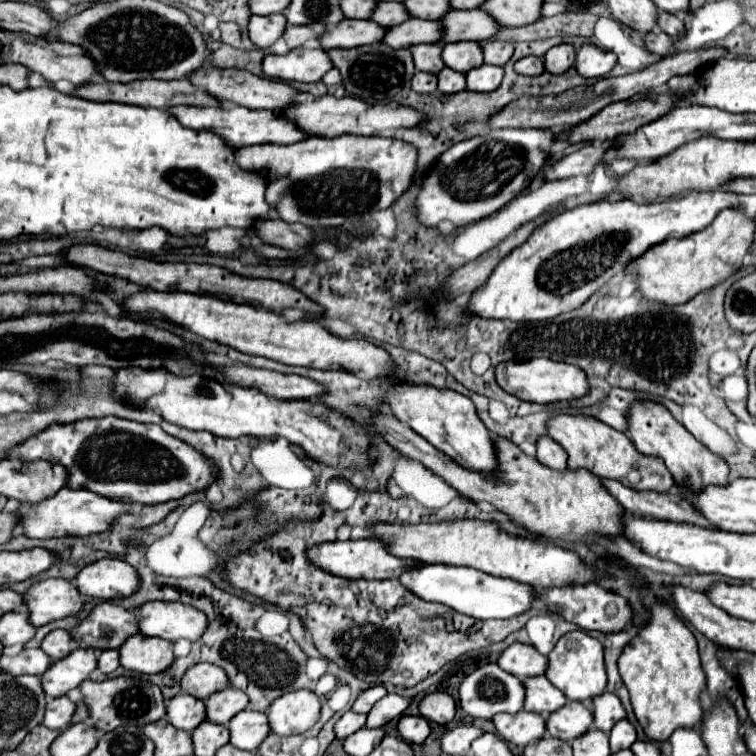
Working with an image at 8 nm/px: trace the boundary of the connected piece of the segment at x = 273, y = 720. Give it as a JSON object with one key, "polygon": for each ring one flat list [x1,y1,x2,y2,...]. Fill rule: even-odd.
{"polygon":[[301,689,277,697,265,711,269,729,275,735,305,733,319,719,319,699,313,691]]}

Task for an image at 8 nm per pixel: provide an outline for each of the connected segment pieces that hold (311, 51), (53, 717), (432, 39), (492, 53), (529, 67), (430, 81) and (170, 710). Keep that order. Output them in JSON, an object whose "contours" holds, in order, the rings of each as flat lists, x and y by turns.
{"contours":[[[297,47,285,55,265,55,261,71,269,79,315,83,333,67,321,47]],[[63,695,63,697,49,699,45,717,43,717,43,725,49,729,61,729,61,727,69,725,73,711,75,711,75,705,69,701,69,697]],[[407,19,399,27,391,27,385,31,383,43,397,49,407,49,419,43,439,43,441,41,441,23,423,21,423,19]],[[487,41,483,45,483,61,489,65,505,65,513,55,513,43]],[[533,55,523,57,515,63,515,71,521,75,531,75,531,77,541,75,543,73,543,61,539,57,533,57]],[[415,73,411,79,411,89,415,93,433,93,437,89,437,77,433,73]],[[179,693,167,701,167,719,173,727,193,731,205,719,205,705,187,693]]]}

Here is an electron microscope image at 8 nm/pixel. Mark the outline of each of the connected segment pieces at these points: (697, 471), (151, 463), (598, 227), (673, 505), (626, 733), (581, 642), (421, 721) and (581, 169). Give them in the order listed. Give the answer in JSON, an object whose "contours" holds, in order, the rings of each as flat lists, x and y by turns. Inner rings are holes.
{"contours":[[[633,401,627,411,627,435,641,453,661,457,677,483,687,477,693,491,699,491,709,483,725,485,729,481,729,465,711,449,707,449,701,441,697,441,661,403]],[[121,417,81,419,67,425,49,425,41,433,11,447,7,451,7,457,27,463,33,463,33,459,49,459,49,463,61,463,69,471,67,487,89,489,113,501,141,505,155,505,169,499,181,499,195,491,203,491,211,485,215,473,215,467,201,453,197,453,191,445,167,435,159,425,143,425]],[[715,191,685,195,677,199,667,199,661,203,635,203,635,201,597,201,591,205,581,205,571,211,563,211,537,227,533,235,519,247,515,247,501,263,493,269,489,281,483,289,477,289,467,307,465,315,477,315,483,319,509,319,509,321,543,321,567,313,587,301,605,281,613,275,623,273,629,261,643,255,649,247,663,243,665,239,681,239,695,231,705,229,719,211,723,209,741,209,737,193]],[[601,479,601,485,629,513,643,513,643,515,651,515,655,519,667,519,667,521,679,521,679,523,687,521,687,523,695,523,701,527,713,527,685,499,681,499,675,489,667,491,667,493,633,491,631,487,625,487,613,479]],[[621,719,619,723,615,723,615,727,609,733,609,741,611,741,611,751,617,753,621,749,629,749,635,743,635,727,627,721]],[[577,629,571,633,565,633,553,647,553,651,547,655,549,667,545,671,545,677,559,689,563,695,571,701,589,701,593,695,599,695,605,691,607,675,603,665,603,647,597,639,587,635,585,631]],[[403,715,397,723,397,731,409,743,423,743,429,735,429,723,421,715]],[[609,141,599,145,587,145,571,155,565,155,561,157,559,161,555,161,553,165,549,165,545,171,543,171,543,179,545,181,557,181,557,179,563,179,563,177,571,177,571,175,589,175,599,163,601,163,601,157,603,153,609,149]]]}

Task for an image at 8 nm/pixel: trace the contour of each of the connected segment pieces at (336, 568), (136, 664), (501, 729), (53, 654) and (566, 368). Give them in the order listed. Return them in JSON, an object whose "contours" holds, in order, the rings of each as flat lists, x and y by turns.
{"contours":[[[359,539,359,541,329,541,309,547,307,551,309,561,317,563,317,567,331,571,331,575,345,577,345,579,389,579,399,577,403,569,415,565,417,561,395,557,387,551,385,543,379,543,377,539]],[[133,635,121,647,121,667,137,673,161,673,173,663,173,643,159,637]],[[521,709,517,715,509,715,509,713,495,715,491,721,493,721,499,737,505,741,511,741,517,747,535,743,545,733,543,715,533,715,531,711,525,711,525,709]],[[57,629,57,631,51,631,43,641,41,641,41,649,53,659,53,661,59,661,63,659,65,655,69,655,71,651,71,637,69,637,69,631,63,631,63,629]],[[551,359,499,363,497,371,495,371,495,379,503,391,517,395,519,399,535,401,535,403,555,403,555,401,563,401,563,399,575,399,575,397,583,397,589,391,587,377,579,367,551,361]]]}

